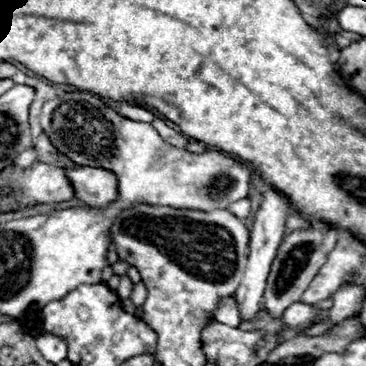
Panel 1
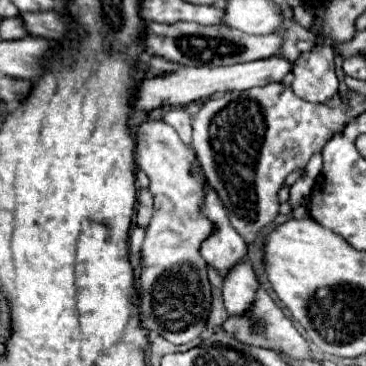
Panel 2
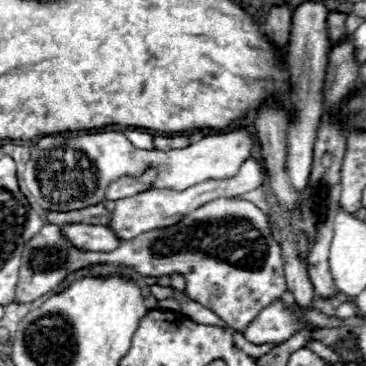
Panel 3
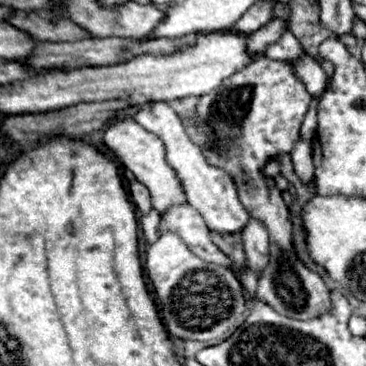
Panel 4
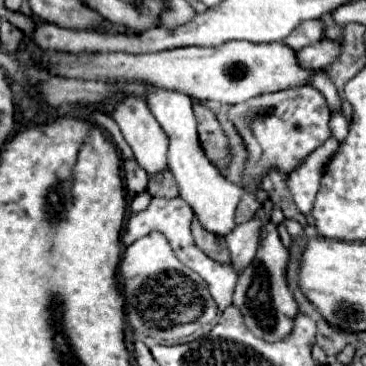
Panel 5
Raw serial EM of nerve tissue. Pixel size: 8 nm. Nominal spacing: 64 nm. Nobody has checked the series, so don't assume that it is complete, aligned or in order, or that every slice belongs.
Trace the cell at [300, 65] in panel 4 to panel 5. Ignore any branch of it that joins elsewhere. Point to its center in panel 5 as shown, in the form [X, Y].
[339, 126]

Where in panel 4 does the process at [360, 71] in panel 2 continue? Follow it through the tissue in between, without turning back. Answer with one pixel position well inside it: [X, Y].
[336, 11]

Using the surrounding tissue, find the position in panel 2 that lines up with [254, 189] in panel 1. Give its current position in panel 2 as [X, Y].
[157, 117]

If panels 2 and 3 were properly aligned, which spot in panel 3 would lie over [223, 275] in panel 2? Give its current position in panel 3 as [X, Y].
[91, 222]

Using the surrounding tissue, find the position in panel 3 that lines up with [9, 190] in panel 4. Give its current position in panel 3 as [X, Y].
[219, 12]

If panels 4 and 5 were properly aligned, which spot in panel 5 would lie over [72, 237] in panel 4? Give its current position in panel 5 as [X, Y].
[62, 208]

